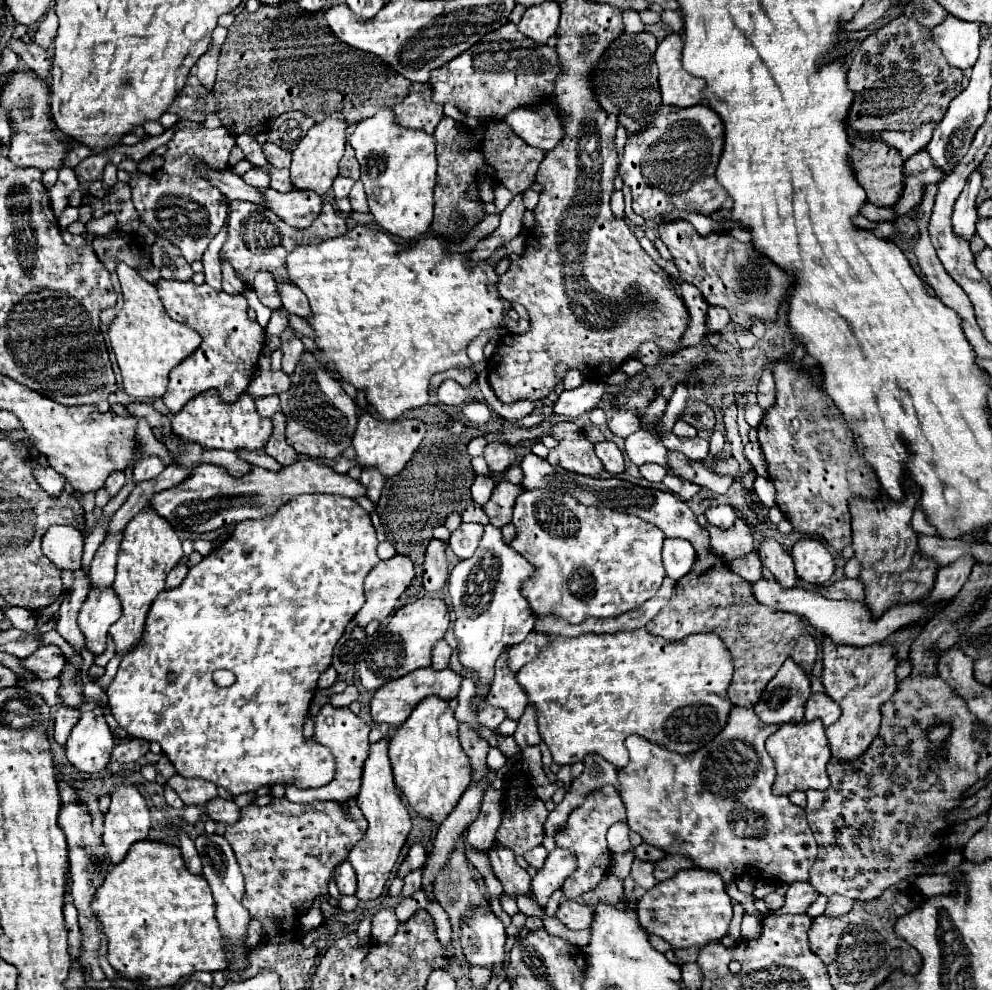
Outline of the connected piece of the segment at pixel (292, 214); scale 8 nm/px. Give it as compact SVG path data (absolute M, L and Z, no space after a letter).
M266 188L262 192L262 198L268 210L272 210L276 216L280 216L286 224L294 228L306 228L322 210L322 198L316 192L292 190L280 194L278 190Z

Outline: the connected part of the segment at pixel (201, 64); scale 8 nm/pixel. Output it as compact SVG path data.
M210 46L206 54L202 54L196 62L196 76L198 80L202 82L202 86L206 90L212 90L214 86L214 76L216 76L216 66L218 66L218 54L220 54L220 48L216 46Z

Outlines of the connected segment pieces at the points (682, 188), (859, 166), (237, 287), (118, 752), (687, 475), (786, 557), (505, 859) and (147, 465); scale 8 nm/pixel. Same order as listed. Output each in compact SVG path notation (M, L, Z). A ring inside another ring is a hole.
M660 104L652 124L626 138L618 176L632 190L632 210L644 220L662 220L674 210L712 214L722 208L726 190L714 180L714 168L722 152L722 120L706 104L678 108Z
M852 138L854 152L850 154L854 160L858 182L864 186L868 194L868 202L876 206L894 206L904 192L904 158L892 146L876 138Z
M222 260L222 290L228 294L240 294L242 288L246 288L246 284L236 276L230 262Z
M128 740L128 742L120 742L116 744L114 752L112 752L112 758L118 760L120 764L130 764L130 762L136 762L140 756L144 756L148 752L148 742L144 740Z
M668 452L670 456L668 456L668 462L670 462L670 466L674 468L674 472L678 474L678 476L682 476L684 480L692 480L694 478L694 470L688 466L688 458L684 458L682 454L678 454L678 452Z
M764 538L760 548L758 548L758 556L764 568L768 568L776 580L780 582L782 588L792 588L796 582L796 570L794 570L794 562L792 556L788 552L784 552L784 548L774 540L774 538Z
M494 848L494 852L490 852L490 864L496 878L504 886L504 894L512 896L514 900L518 896L524 896L536 902L530 890L530 874L516 864L512 852L506 852L506 848Z
M142 456L138 460L138 464L134 466L134 482L142 482L142 480L148 480L148 478L154 478L164 468L166 468L166 464L158 456Z

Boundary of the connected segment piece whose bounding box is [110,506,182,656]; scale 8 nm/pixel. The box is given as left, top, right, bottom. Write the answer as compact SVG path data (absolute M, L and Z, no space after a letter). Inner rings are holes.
M150 506L138 512L124 528L124 538L120 542L118 564L116 564L116 580L114 580L114 592L122 604L122 618L110 626L110 632L116 642L116 652L120 656L128 652L134 642L138 642L150 604L164 590L164 580L180 558L182 558L182 546L180 546L180 538L176 536L176 530Z

